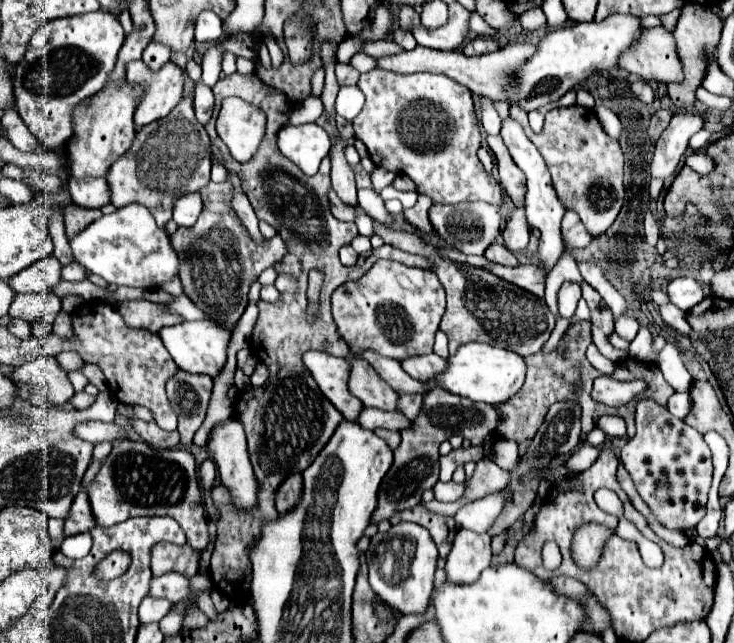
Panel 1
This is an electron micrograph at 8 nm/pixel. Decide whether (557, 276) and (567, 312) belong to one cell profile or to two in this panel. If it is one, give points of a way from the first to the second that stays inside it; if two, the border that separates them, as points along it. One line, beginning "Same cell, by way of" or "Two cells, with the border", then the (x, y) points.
Two cells, with the border (558, 317), (557, 296), (559, 290), (561, 289), (561, 286), (565, 282), (576, 282), (581, 285)

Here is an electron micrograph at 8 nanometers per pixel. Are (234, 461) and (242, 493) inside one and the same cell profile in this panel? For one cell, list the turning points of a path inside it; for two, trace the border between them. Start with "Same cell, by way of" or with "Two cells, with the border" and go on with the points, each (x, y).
Same cell, by way of (244, 476)

